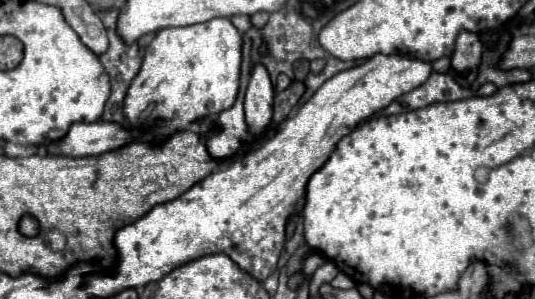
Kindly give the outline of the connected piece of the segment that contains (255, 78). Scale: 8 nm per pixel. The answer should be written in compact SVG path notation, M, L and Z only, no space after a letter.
M257 62L253 64L247 94L245 94L245 120L253 134L261 134L273 116L273 84L267 68Z

